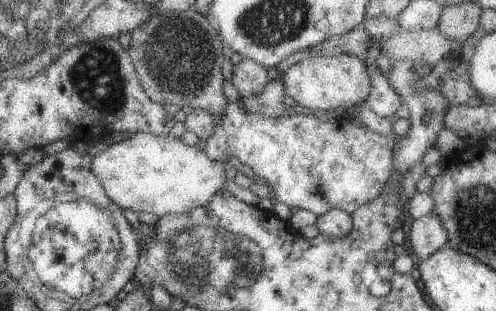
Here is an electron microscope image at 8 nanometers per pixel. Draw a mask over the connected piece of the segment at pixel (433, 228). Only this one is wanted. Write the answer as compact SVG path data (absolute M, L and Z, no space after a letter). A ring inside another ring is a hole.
M429 212L412 220L409 223L405 246L416 262L425 261L431 253L447 246L447 233L439 217Z

